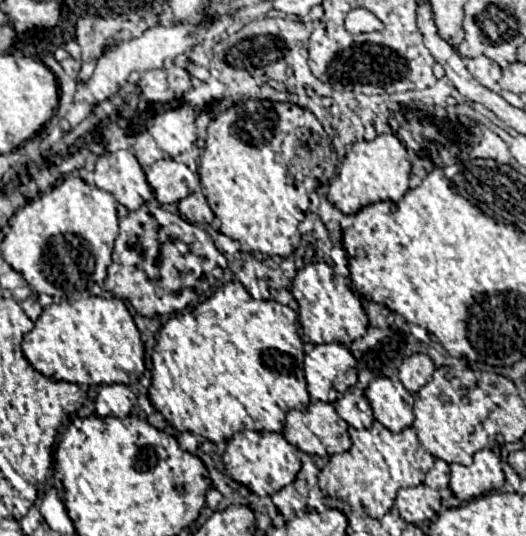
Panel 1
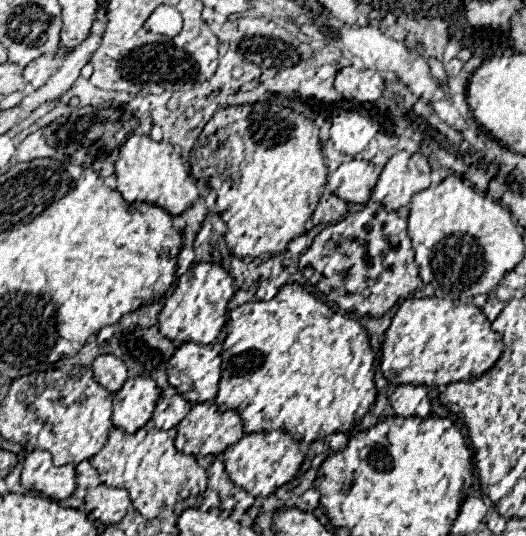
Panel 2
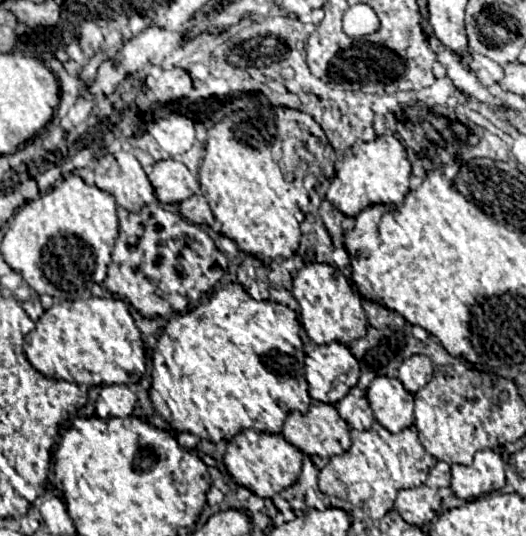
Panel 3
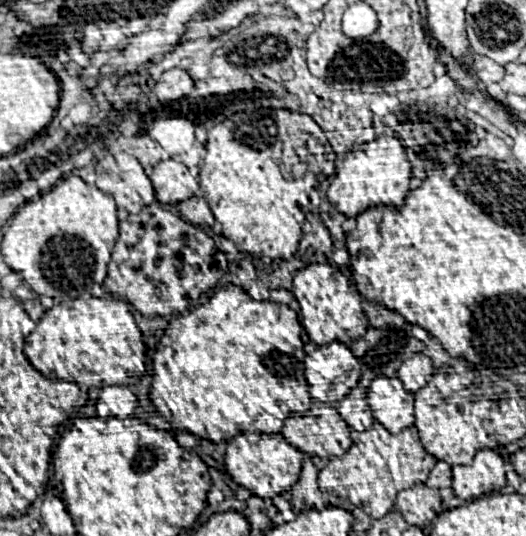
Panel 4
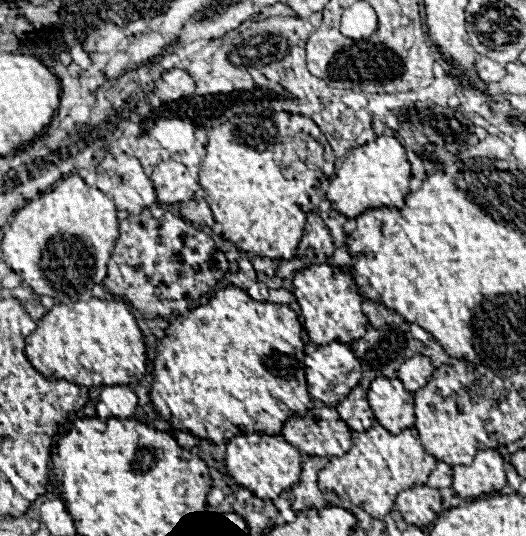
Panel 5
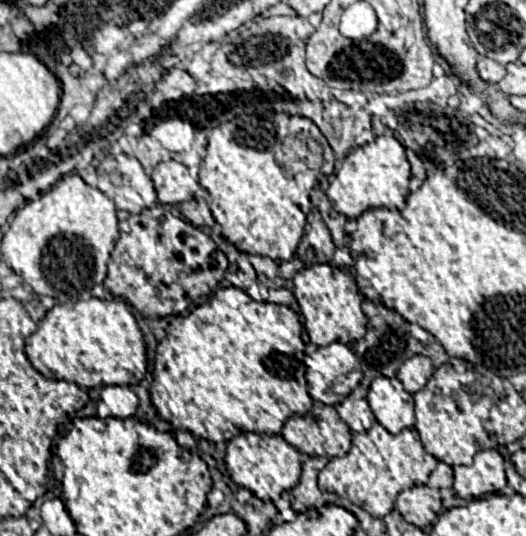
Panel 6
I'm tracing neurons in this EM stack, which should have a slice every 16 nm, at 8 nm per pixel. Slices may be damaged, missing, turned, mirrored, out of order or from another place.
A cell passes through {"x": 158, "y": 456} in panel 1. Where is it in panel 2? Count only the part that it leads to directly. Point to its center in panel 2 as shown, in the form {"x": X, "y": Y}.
{"x": 398, "y": 488}

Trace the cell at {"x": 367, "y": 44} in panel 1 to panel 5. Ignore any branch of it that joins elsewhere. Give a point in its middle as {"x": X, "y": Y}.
{"x": 397, "y": 58}

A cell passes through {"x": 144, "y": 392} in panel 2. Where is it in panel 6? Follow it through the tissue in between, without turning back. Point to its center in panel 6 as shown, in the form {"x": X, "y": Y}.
{"x": 393, "y": 406}

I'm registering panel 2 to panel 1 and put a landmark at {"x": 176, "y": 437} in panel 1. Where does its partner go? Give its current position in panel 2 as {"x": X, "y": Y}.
{"x": 349, "y": 437}

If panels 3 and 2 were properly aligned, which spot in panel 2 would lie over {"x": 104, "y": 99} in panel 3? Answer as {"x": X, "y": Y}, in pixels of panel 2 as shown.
{"x": 421, "y": 99}

